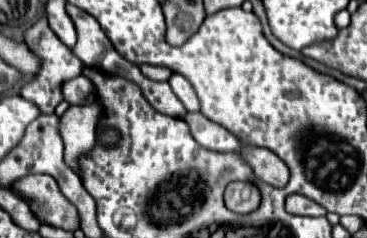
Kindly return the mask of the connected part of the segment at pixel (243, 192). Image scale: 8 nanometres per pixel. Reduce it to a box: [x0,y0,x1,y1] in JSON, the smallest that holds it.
[225,182,261,214]

